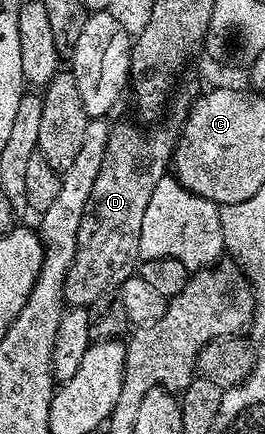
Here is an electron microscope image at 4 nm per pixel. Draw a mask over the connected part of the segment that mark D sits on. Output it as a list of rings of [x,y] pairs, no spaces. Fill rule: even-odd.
[[[116,122],[111,128],[109,141],[105,145],[105,158],[101,161],[97,181],[93,181],[93,193],[89,193],[89,201],[83,206],[81,225],[75,234],[75,256],[63,286],[63,298],[68,308],[90,308],[102,295],[122,288],[123,283],[136,274],[141,259],[139,242],[145,208],[149,206],[149,197],[153,197],[153,189],[157,189],[157,181],[165,178],[172,166],[177,142],[176,132],[174,135],[169,128],[159,126],[151,125],[144,129],[142,126],[134,127],[131,123]]]

